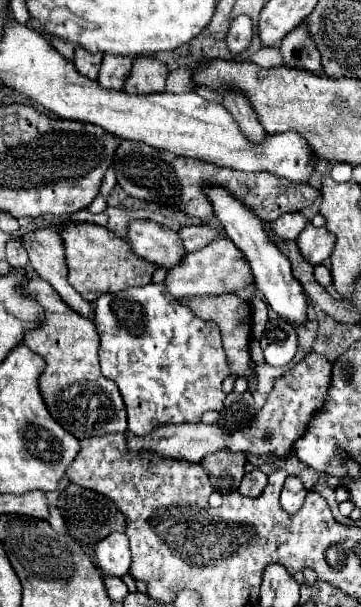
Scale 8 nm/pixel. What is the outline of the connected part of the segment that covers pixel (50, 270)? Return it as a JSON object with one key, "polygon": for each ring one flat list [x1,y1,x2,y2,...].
{"polygon":[[45,227,37,229,33,233,25,233,21,237,21,243,25,251,29,253,31,267,35,273,49,281,51,287,61,295,61,299,75,309,77,313,85,315,87,319,93,319,93,305,69,285,67,281,67,263,65,263,65,247,61,235,57,235,57,229]]}

